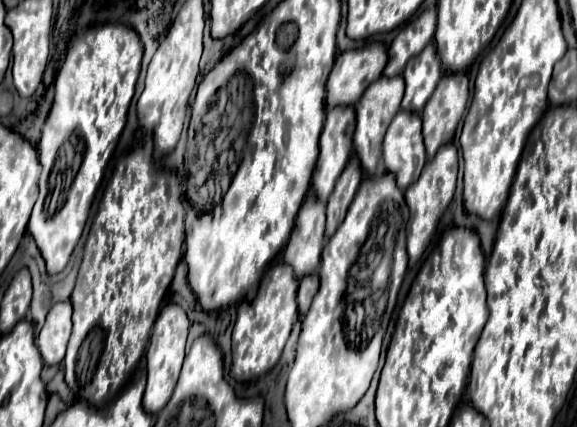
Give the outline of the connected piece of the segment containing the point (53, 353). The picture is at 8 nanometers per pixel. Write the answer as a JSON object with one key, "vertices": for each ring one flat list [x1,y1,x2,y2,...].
{"vertices":[[55,303,37,337,37,345,45,365,57,365,65,357,65,347,71,335,71,303]]}

